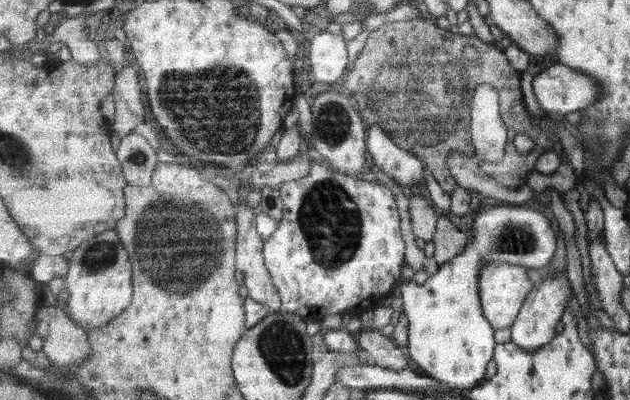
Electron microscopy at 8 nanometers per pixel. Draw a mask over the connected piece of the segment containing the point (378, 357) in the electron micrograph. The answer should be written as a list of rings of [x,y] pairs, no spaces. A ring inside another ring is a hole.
[[[362,330],[358,341],[361,349],[369,353],[368,364],[392,368],[394,371],[408,368],[408,359],[404,357],[402,348],[396,345],[392,337],[382,335],[380,330]]]

